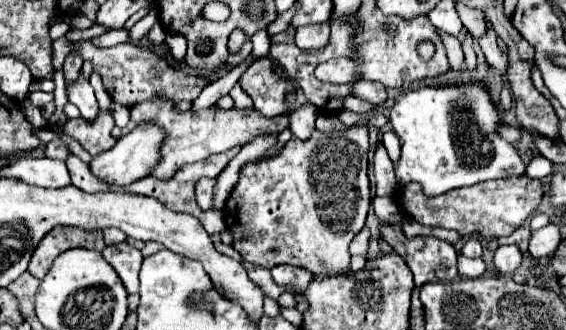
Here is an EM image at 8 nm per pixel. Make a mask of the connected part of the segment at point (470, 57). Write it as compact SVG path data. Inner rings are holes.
M468 31L466 32L466 39L461 45L467 68L470 71L475 71L477 57L473 49L473 37Z

